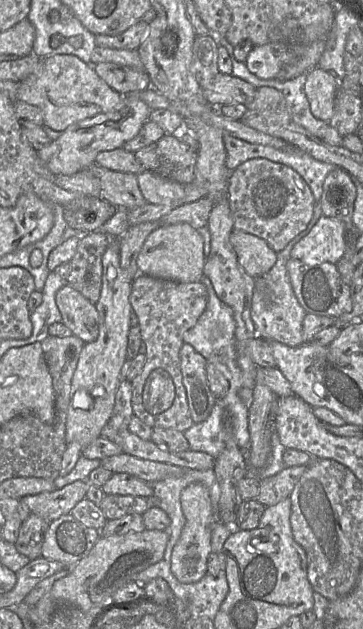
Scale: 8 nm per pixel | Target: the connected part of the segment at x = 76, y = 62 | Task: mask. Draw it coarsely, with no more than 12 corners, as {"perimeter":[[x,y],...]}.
{"perimeter":[[75,55],[40,57],[16,89],[60,132],[124,95]]}

